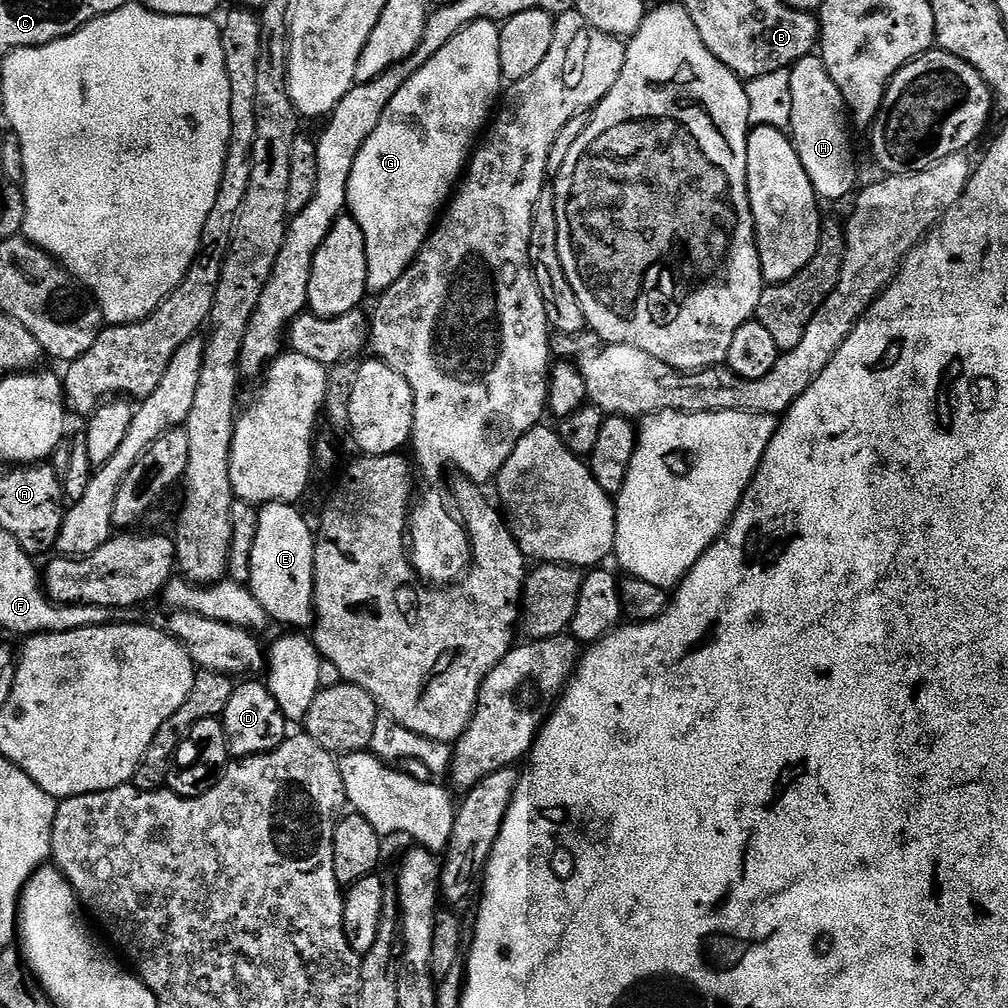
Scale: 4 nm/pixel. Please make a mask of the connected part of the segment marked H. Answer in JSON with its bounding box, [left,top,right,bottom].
[788,54,856,200]

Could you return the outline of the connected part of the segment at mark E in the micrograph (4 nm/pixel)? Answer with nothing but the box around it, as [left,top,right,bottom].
[247,504,316,630]

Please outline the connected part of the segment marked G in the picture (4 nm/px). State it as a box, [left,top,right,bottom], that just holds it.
[347,20,502,293]

